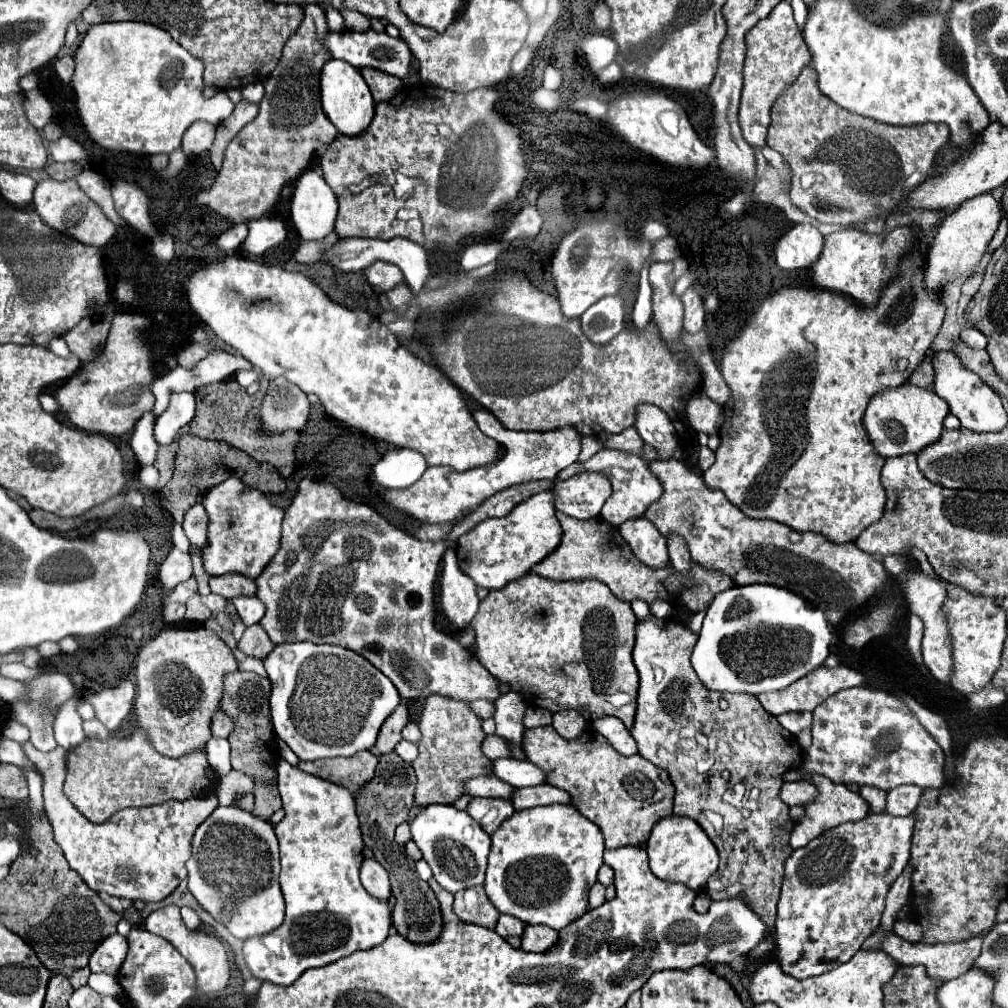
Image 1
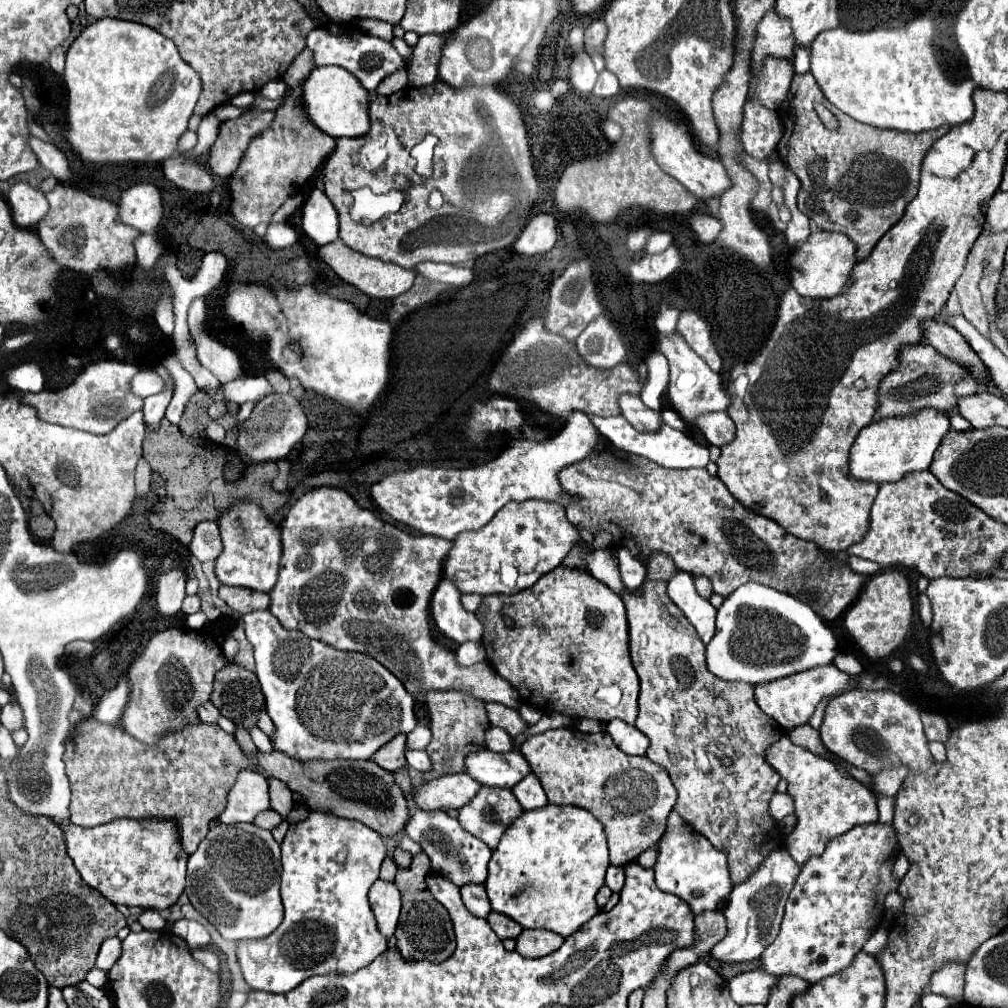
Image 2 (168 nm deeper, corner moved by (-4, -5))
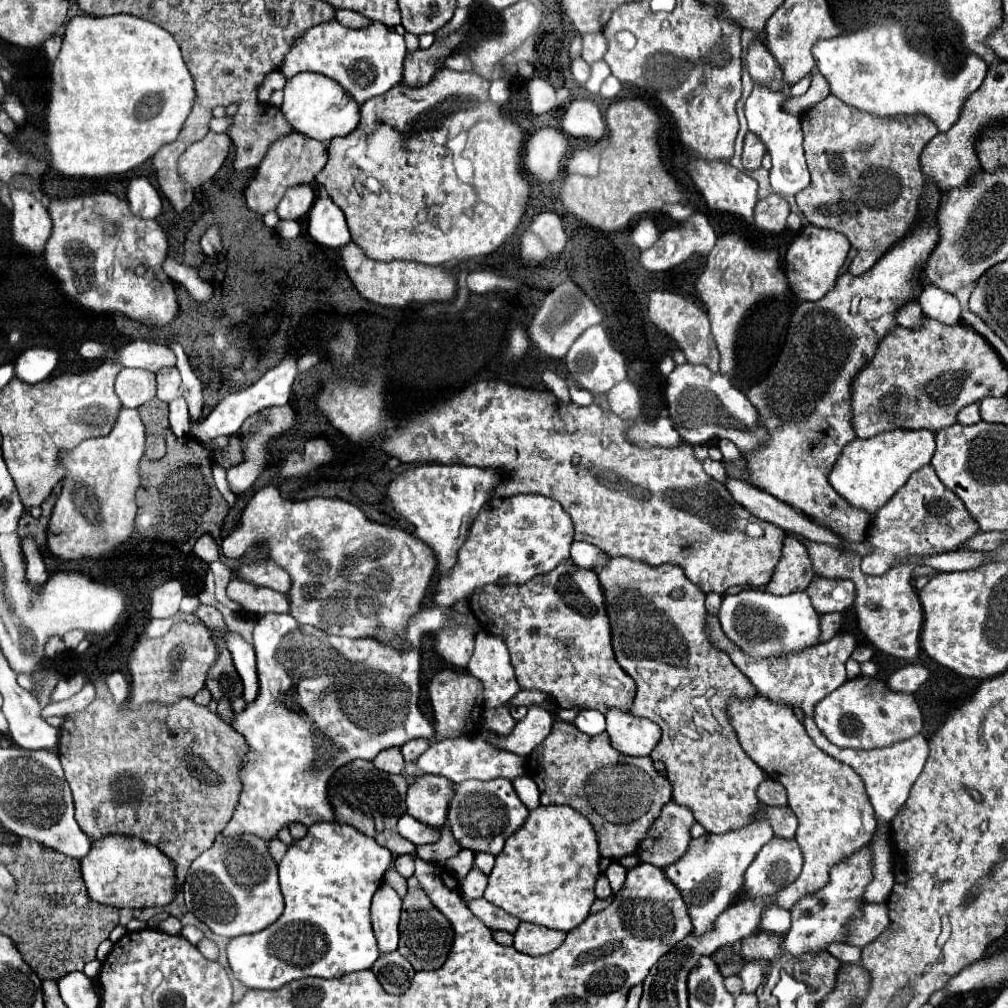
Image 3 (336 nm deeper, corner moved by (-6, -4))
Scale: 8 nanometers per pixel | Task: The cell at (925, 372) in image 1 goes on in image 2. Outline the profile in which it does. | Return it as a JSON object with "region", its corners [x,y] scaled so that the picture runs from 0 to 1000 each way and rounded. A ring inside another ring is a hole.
{"region":[[[920,340],[902,342],[894,348],[892,366],[882,370],[872,382],[872,412],[874,414],[902,412],[916,404],[928,404],[936,410],[941,410],[947,406],[949,394],[965,392],[971,388],[975,388],[975,384],[963,374],[963,370],[957,364],[941,358]]]}

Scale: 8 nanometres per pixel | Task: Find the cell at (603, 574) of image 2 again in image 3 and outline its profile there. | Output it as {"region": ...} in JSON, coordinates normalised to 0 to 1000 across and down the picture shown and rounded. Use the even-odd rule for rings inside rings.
{"region":[[[568,538],[566,540],[566,556],[574,563],[588,563],[588,562],[598,562],[598,556],[602,554],[600,548],[592,546],[584,538]]]}

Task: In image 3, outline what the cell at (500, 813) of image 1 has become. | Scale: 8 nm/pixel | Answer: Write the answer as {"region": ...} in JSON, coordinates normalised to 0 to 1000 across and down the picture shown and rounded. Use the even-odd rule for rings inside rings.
{"region":[[[491,772],[491,774],[461,774],[449,778],[449,792],[445,796],[443,815],[445,821],[455,835],[457,841],[465,841],[467,845],[483,845],[493,849],[499,843],[501,833],[513,825],[519,815],[525,812],[523,800],[515,794],[511,788],[507,776],[503,772]]]}

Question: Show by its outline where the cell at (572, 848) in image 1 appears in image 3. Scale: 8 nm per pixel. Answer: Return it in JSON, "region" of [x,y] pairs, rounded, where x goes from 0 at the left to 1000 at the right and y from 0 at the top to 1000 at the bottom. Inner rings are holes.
{"region":[[[535,800],[517,823],[503,831],[479,889],[519,915],[564,925],[584,909],[590,871],[596,867],[594,851],[590,823],[576,808],[564,800]]]}

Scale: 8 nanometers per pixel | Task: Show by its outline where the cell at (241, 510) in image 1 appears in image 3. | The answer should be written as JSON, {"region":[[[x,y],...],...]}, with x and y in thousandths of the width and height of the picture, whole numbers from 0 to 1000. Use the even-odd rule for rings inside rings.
{"region":[[[269,556],[239,562],[235,571],[245,577],[251,577],[255,581],[263,581],[263,583],[269,583],[269,585],[275,585],[281,589],[285,589],[289,583],[287,569],[283,565],[279,565],[277,562],[273,562]]]}

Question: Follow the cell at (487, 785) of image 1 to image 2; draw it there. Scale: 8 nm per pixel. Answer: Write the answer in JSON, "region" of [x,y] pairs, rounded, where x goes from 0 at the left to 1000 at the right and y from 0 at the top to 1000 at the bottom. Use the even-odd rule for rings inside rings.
{"region":[[[441,769],[436,773],[430,773],[422,779],[418,779],[412,787],[412,797],[420,805],[428,803],[457,803],[461,797],[465,797],[475,785],[477,777],[473,777],[467,769]]]}

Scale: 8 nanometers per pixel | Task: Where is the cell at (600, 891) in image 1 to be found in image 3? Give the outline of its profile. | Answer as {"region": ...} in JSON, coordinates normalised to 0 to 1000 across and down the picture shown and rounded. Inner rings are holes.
{"region":[[[594,867],[592,875],[590,875],[590,889],[592,891],[604,891],[606,889],[606,879],[604,879],[600,867]]]}

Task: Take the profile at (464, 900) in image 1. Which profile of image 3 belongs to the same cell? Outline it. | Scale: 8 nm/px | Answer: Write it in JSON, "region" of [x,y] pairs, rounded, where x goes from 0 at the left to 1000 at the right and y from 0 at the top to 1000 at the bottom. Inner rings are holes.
{"region":[[[467,861],[465,867],[459,873],[455,873],[455,879],[457,879],[459,891],[463,891],[463,893],[477,891],[479,885],[481,885],[481,881],[483,881],[483,869],[477,863]]]}

